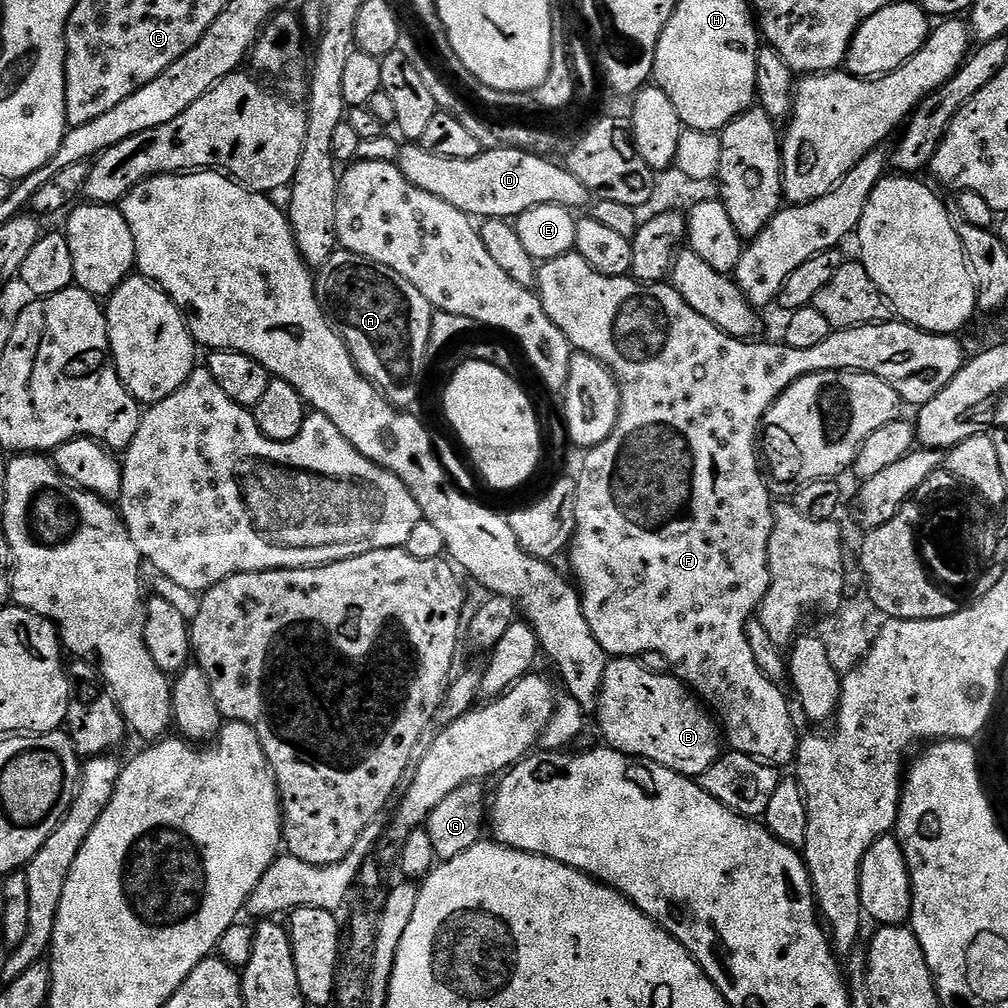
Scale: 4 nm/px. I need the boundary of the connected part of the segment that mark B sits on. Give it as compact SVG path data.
M636 658L609 659L594 719L600 723L603 743L607 747L650 764L661 764L683 776L703 776L722 754L721 729L713 713L693 695L688 685L683 680L676 679L675 675L651 672Z

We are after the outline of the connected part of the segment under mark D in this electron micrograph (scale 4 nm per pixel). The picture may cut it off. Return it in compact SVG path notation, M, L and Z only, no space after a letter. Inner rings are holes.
M408 142L399 149L398 163L402 174L416 188L450 202L467 216L484 220L506 220L522 215L534 206L562 206L579 210L590 200L590 193L563 163L555 164L547 155L505 147L489 152L480 151L474 158L442 158L430 154L419 143Z

